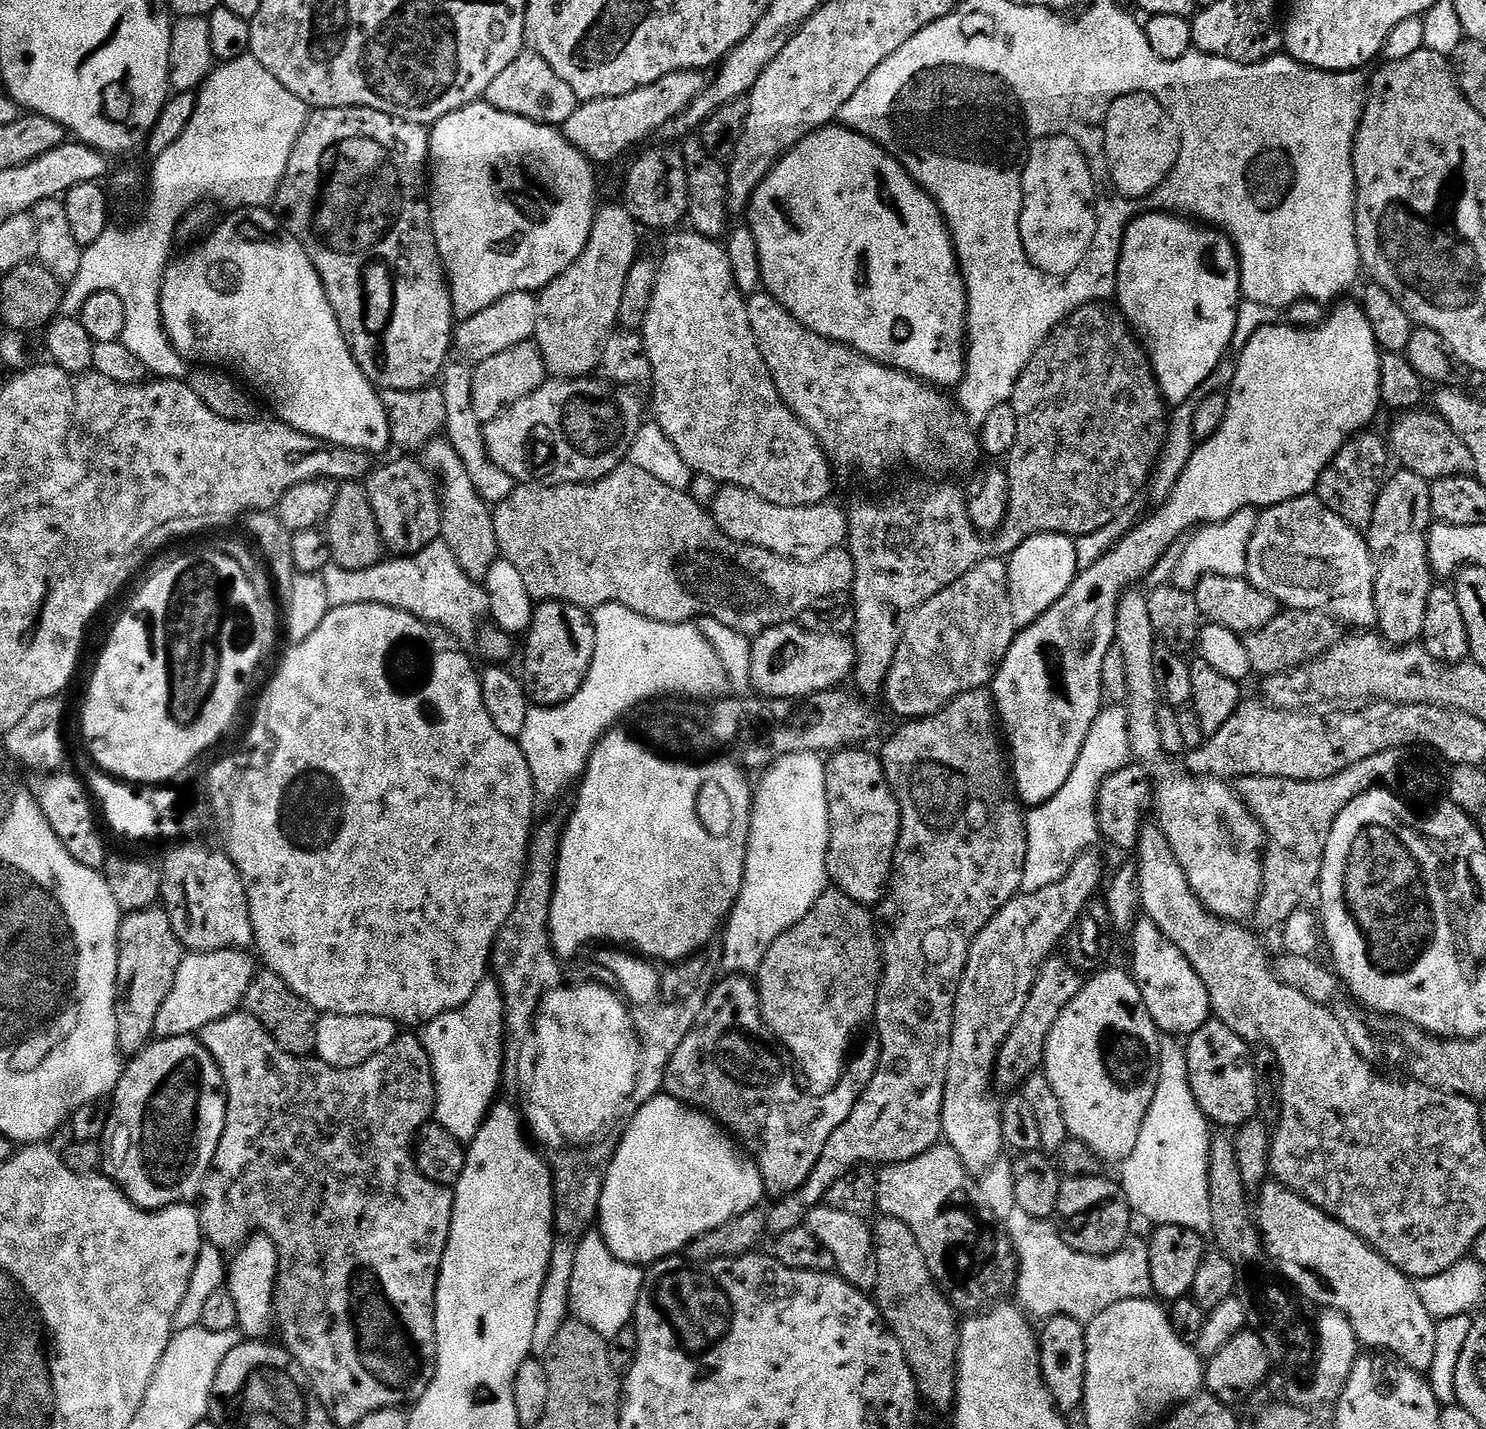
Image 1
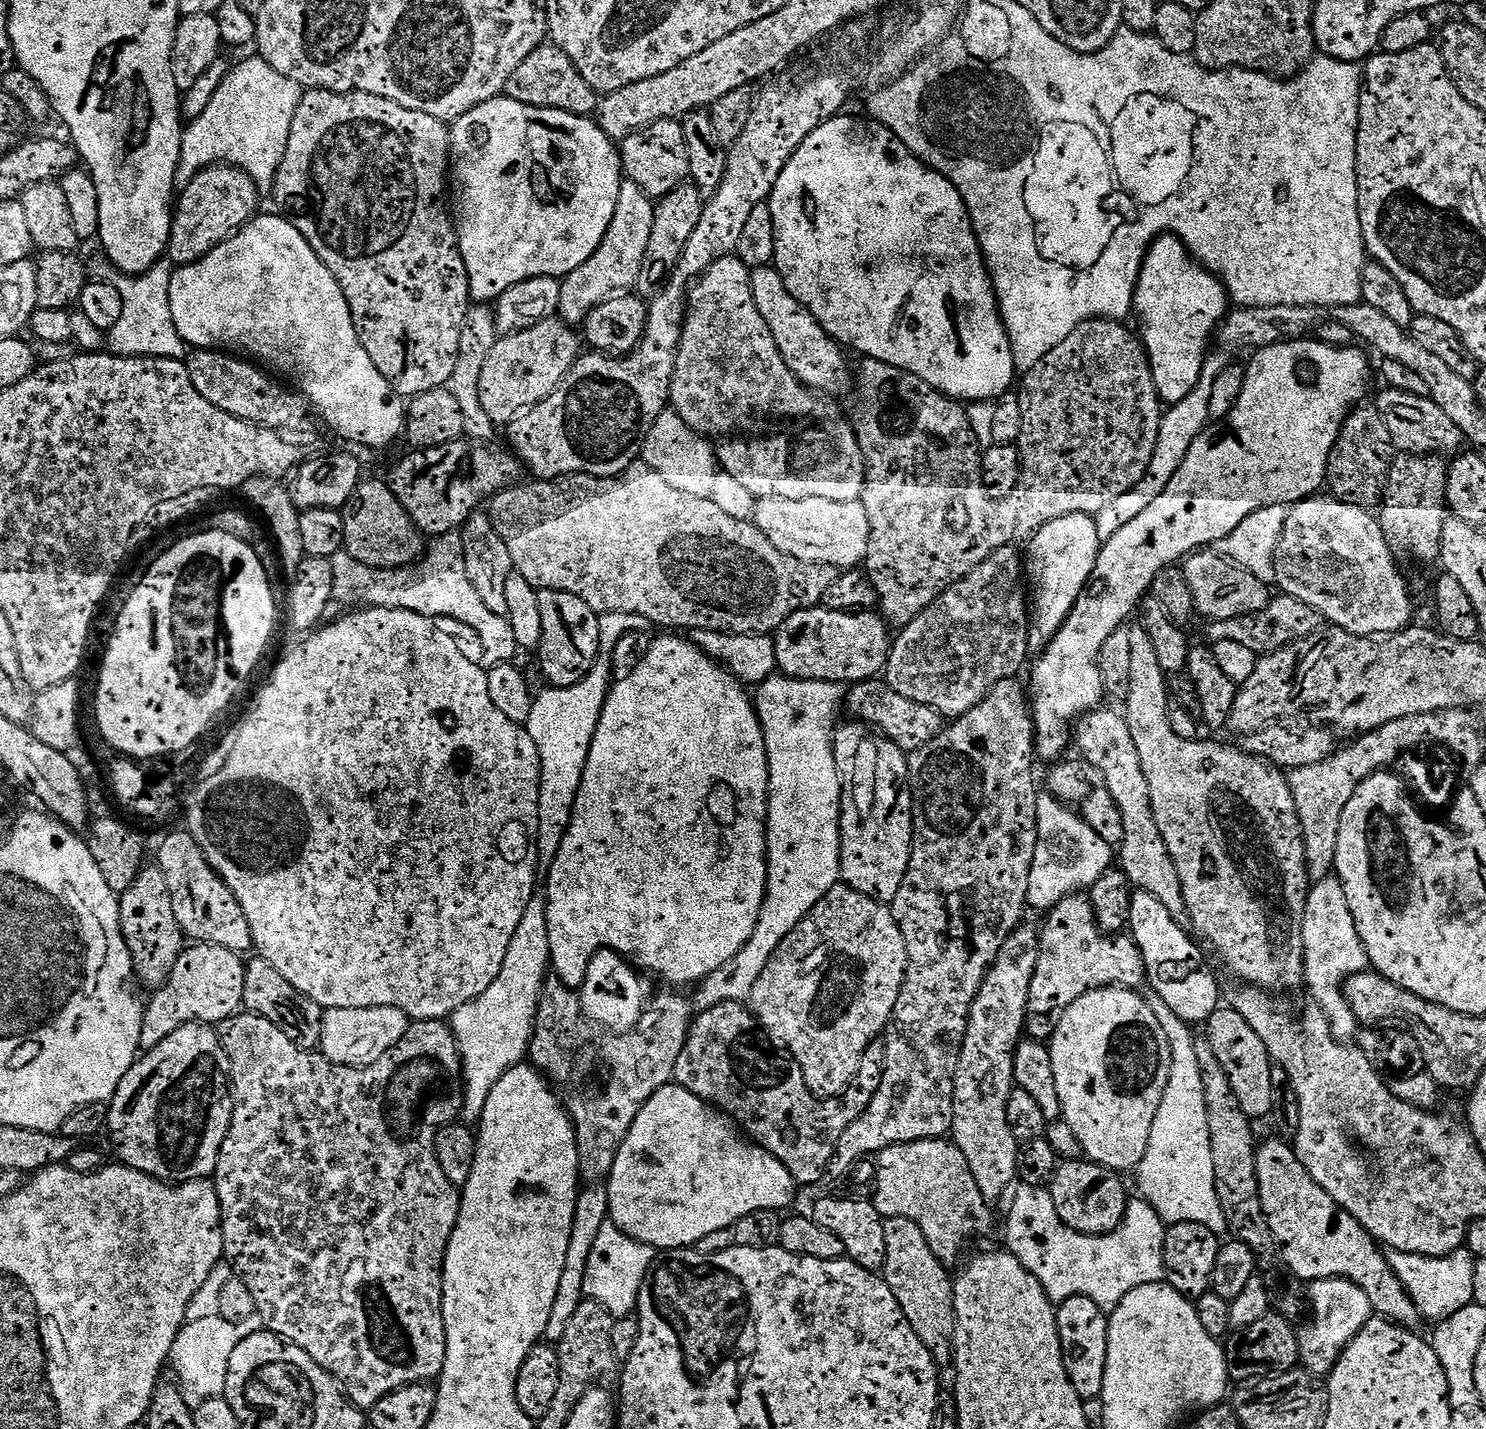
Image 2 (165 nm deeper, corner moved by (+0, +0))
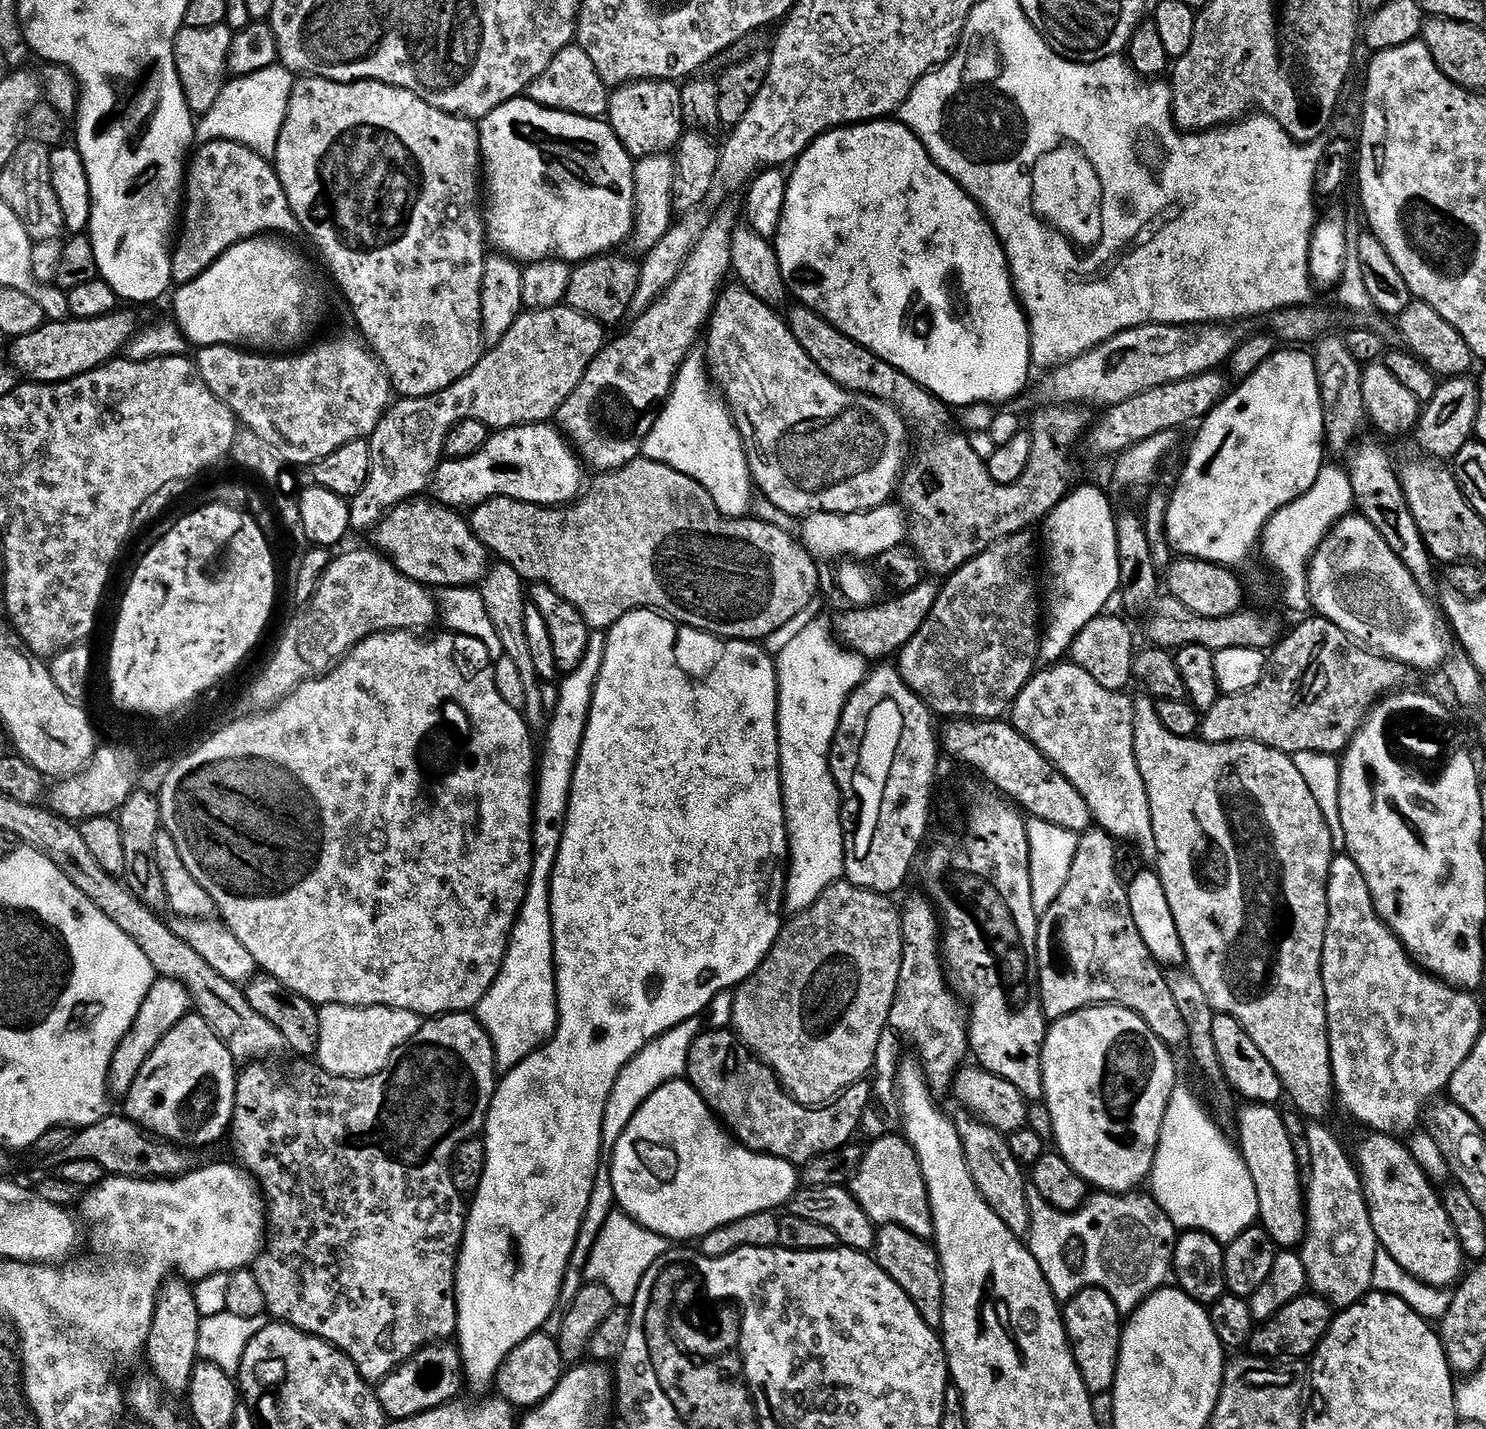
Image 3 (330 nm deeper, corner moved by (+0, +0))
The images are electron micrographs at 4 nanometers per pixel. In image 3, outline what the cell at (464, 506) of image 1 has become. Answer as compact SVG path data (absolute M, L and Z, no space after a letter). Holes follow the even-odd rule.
M496 562L484 575L478 591L482 594L482 602L486 602L486 614L490 614L490 622L494 622L494 630L498 633L498 639L502 641L504 655L510 657L518 665L518 671L522 673L522 682L526 682L527 711L536 712L543 706L544 696L540 693L539 686L541 685L538 683L534 670L534 658L530 655L530 646L526 638L526 614L524 613L526 581L514 570L514 566Z

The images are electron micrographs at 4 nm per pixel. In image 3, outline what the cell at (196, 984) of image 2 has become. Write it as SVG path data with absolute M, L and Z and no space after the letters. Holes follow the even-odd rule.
M158 978L154 986L150 986L150 994L146 994L142 1007L138 1010L138 1018L134 1018L134 1026L126 1030L126 1038L118 1042L118 1050L114 1050L114 1058L108 1071L108 1091L113 1097L123 1098L128 1095L130 1086L134 1086L134 1078L138 1078L138 1070L146 1066L146 1058L154 1054L158 1042L178 1026L178 1022L189 1015L194 1008L194 997L188 991L188 985L183 980Z

